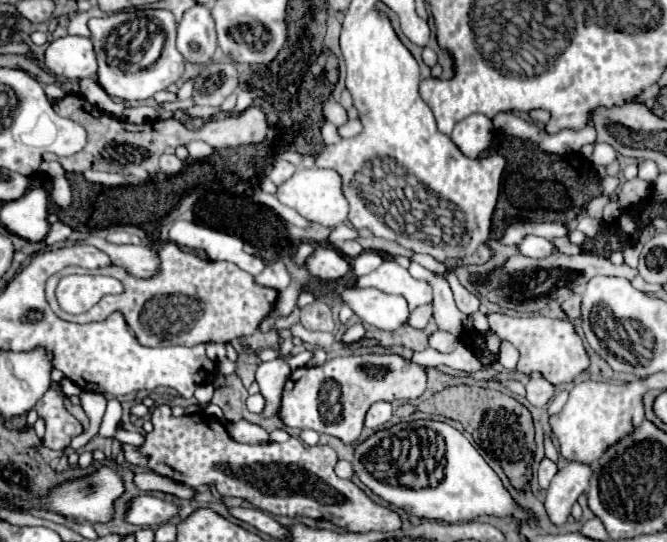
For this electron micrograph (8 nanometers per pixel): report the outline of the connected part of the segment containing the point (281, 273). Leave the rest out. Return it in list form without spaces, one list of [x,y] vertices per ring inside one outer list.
[[[281,260],[269,262],[263,270],[263,274],[257,278],[259,284],[263,286],[275,286],[275,288],[283,288],[289,286],[289,272],[285,268],[285,264]]]

